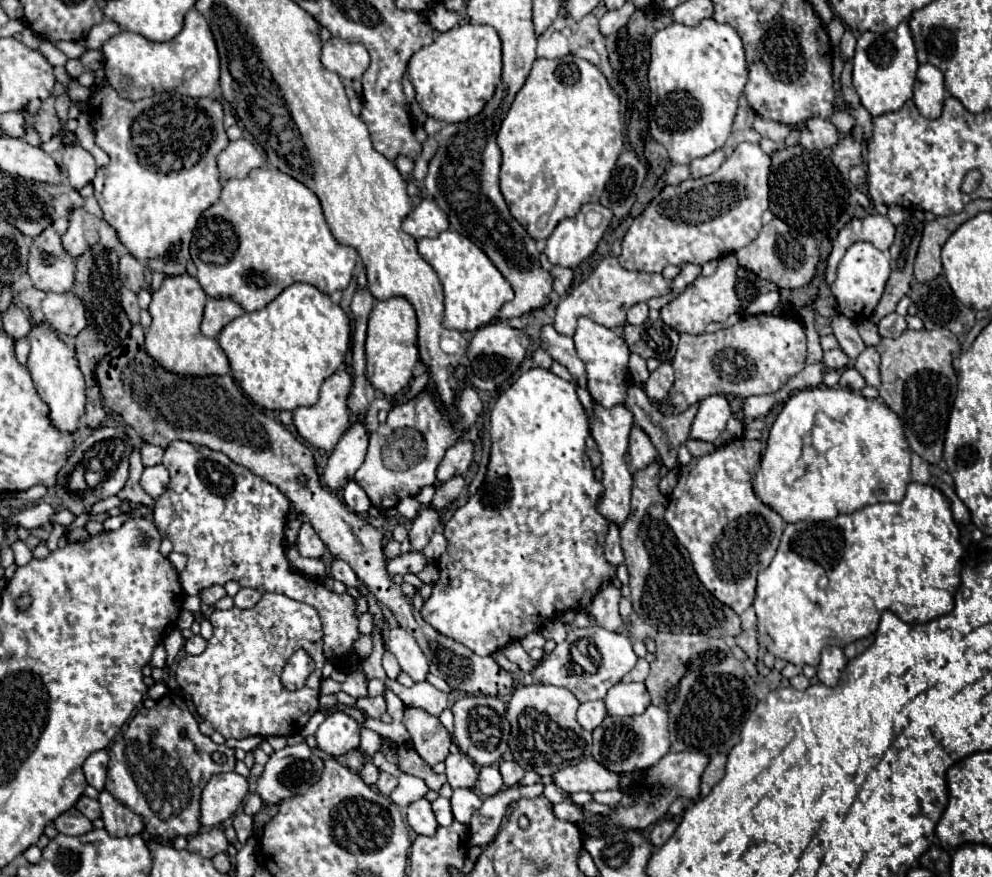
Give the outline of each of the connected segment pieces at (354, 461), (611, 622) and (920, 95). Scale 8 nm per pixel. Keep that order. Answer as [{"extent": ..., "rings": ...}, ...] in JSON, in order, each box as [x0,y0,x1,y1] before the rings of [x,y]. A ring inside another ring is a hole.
[{"extent":[323,419,369,489],"rings":[[[365,419],[351,421],[349,429],[341,435],[335,451],[329,457],[329,463],[323,473],[323,483],[331,489],[345,487],[357,469],[363,465],[367,447],[369,447],[369,431],[365,425]]]},{"extent":[589,585,627,633],"rings":[[[603,585],[599,593],[593,597],[589,613],[595,617],[595,621],[613,633],[625,633],[627,623],[619,615],[619,601],[621,601],[621,591],[613,585]]]},{"extent":[913,63,947,119],"rings":[[[929,63],[921,65],[915,81],[915,93],[913,93],[913,101],[919,113],[927,119],[937,119],[943,113],[945,93],[947,89],[945,89],[943,73]]]}]

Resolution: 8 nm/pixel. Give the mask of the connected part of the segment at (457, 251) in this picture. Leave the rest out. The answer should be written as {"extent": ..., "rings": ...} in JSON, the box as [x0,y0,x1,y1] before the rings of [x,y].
{"extent":[419,231,513,331],"rings":[[[443,231],[435,239],[421,239],[419,253],[437,271],[439,281],[443,285],[445,291],[443,325],[447,329],[477,331],[483,325],[491,323],[497,317],[499,309],[513,299],[511,285],[495,269],[489,257],[475,243],[471,243],[465,235],[457,231]]]}

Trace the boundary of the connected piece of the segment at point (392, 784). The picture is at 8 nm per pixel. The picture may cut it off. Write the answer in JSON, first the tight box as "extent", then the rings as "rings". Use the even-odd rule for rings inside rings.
{"extent":[377,773,397,795],"rings":[[[381,773],[379,775],[379,781],[377,781],[377,789],[383,793],[383,795],[391,795],[391,791],[397,787],[397,777],[395,775],[389,775],[389,773]]]}

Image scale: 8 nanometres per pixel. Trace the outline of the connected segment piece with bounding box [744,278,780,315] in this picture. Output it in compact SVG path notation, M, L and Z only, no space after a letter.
M758 278L756 285L762 286L759 289L760 293L757 299L748 306L744 312L745 315L759 315L765 312L771 313L780 302L778 287L774 283Z

